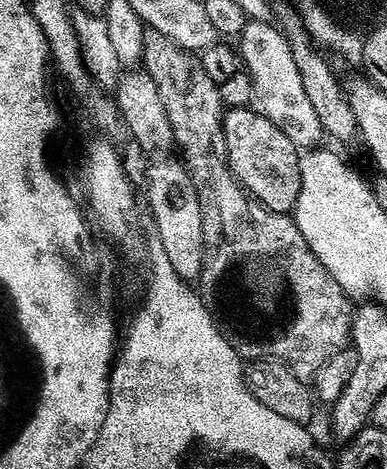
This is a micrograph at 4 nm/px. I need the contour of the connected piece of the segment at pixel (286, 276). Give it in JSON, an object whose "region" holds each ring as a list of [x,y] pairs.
{"region":[[[149,31],[144,42],[142,67],[144,71],[149,72],[154,78],[154,86],[158,86],[158,98],[162,98],[162,106],[166,106],[166,118],[170,118],[170,122],[172,123],[172,138],[175,147],[178,146],[184,151],[182,160],[189,174],[192,175],[194,190],[198,194],[199,210],[202,213],[203,236],[203,262],[199,283],[201,285],[204,284],[204,288],[202,287],[204,302],[212,309],[212,314],[216,318],[216,324],[220,328],[220,333],[227,338],[234,351],[248,362],[254,360],[278,360],[289,366],[297,366],[296,364],[317,366],[323,363],[324,360],[336,357],[339,351],[349,347],[352,339],[353,301],[350,299],[348,293],[342,290],[342,286],[338,286],[338,282],[334,282],[330,270],[326,270],[326,266],[322,266],[322,262],[316,257],[314,250],[310,250],[306,238],[302,238],[302,230],[300,229],[299,223],[287,212],[272,212],[270,209],[264,207],[264,205],[259,204],[257,200],[248,195],[236,180],[236,176],[229,170],[224,132],[226,105],[220,97],[219,87],[206,75],[206,70],[202,70],[202,62],[200,61],[199,55],[194,52],[189,52],[187,48],[178,46],[174,42],[170,42],[164,36],[159,36],[157,32]]]}

